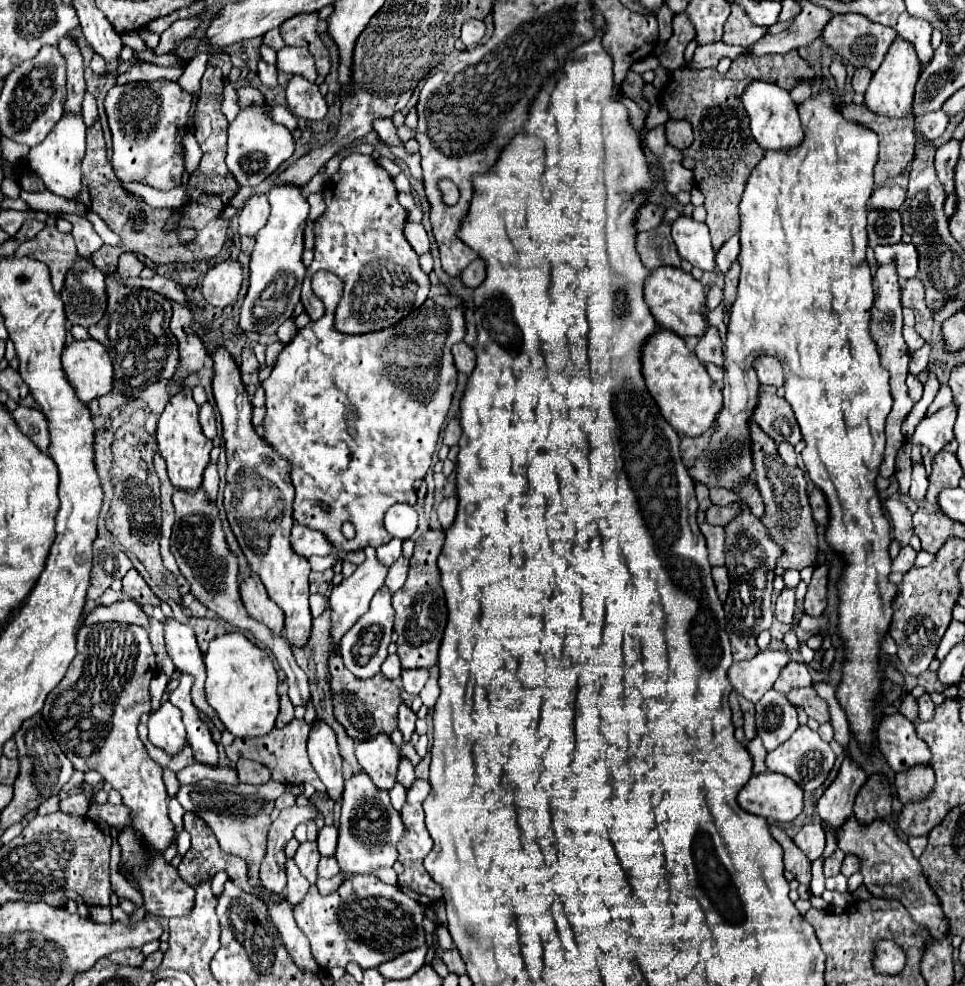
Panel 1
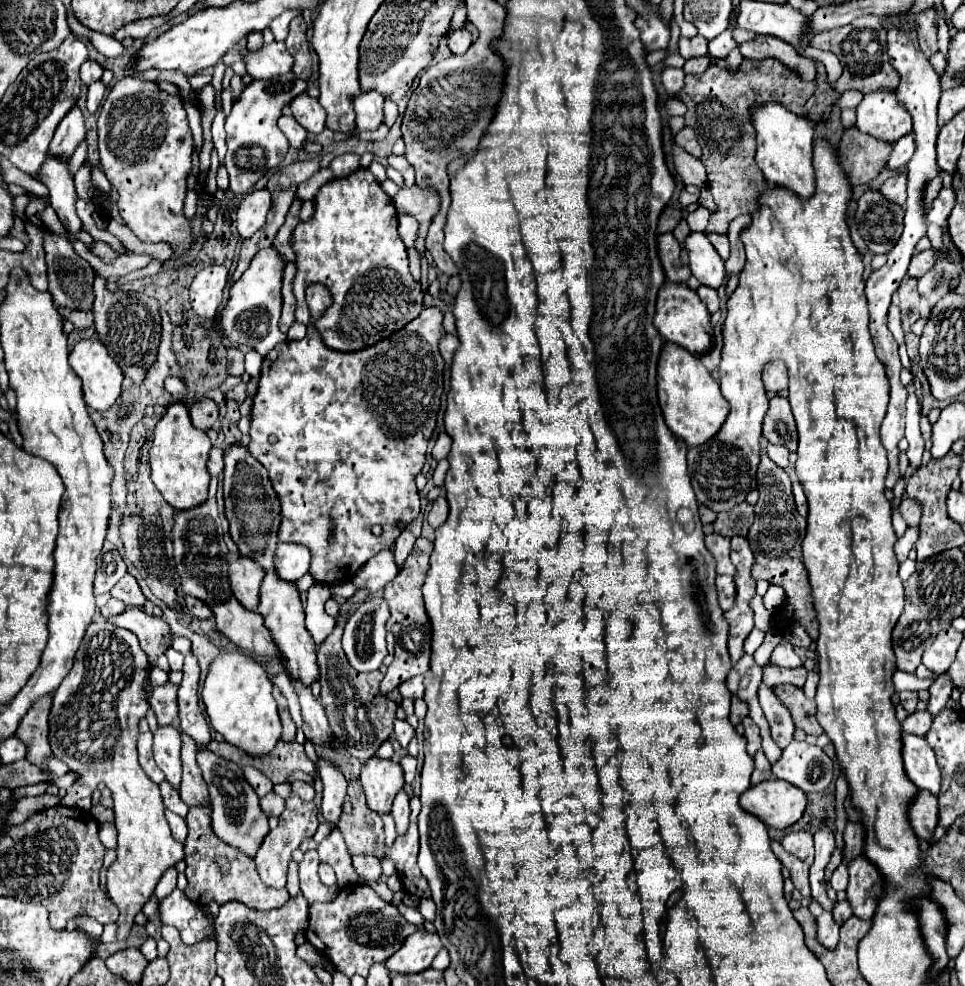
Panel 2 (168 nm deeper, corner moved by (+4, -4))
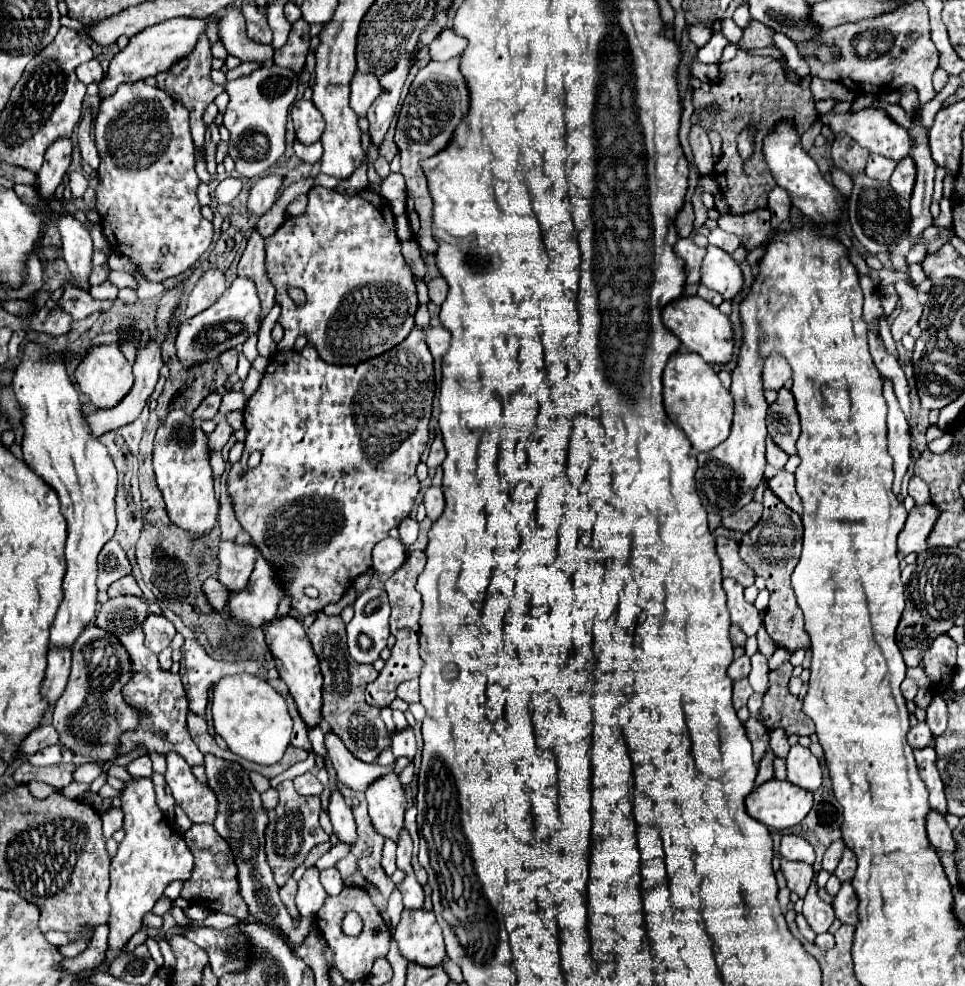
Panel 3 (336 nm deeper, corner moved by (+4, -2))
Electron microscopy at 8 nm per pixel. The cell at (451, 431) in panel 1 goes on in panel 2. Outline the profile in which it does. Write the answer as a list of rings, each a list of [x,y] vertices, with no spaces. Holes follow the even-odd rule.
[[[441,432],[439,438],[437,438],[437,442],[435,442],[435,448],[433,448],[431,454],[433,454],[435,460],[443,460],[443,458],[447,458],[449,450],[451,450],[451,438],[449,438],[445,432]]]

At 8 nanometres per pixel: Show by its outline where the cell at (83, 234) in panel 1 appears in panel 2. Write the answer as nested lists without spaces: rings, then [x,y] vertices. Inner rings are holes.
[[[95,242],[95,248],[91,248],[91,252],[93,252],[95,256],[99,256],[103,262],[113,262],[113,260],[117,258],[115,250],[111,250],[105,242]]]

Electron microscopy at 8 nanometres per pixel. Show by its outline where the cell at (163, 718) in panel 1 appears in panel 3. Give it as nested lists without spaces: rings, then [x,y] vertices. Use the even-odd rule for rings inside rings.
[[[175,752],[165,754],[167,760],[167,772],[165,780],[171,788],[171,794],[175,802],[187,812],[187,816],[193,822],[213,822],[217,812],[217,800],[213,798],[213,792],[209,786],[201,784],[193,772],[191,766]]]

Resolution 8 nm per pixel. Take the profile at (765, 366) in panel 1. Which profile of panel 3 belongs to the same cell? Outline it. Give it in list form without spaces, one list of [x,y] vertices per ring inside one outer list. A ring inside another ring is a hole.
[[[771,354],[765,360],[763,368],[763,386],[765,390],[781,390],[783,384],[791,378],[791,366],[781,354]]]

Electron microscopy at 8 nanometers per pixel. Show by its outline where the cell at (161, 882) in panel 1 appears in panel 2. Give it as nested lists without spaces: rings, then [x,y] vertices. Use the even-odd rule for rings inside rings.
[[[173,890],[171,896],[159,902],[159,916],[163,924],[175,926],[181,932],[185,944],[195,944],[215,936],[213,924],[205,918],[203,908],[189,902],[181,890]]]

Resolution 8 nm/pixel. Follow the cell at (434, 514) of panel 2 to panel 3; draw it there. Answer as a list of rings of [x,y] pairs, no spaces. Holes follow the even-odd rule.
[[[431,486],[427,492],[425,492],[425,508],[427,508],[427,516],[435,522],[439,520],[439,516],[443,514],[443,508],[445,508],[445,498],[443,498],[443,490],[441,488],[435,488]]]

